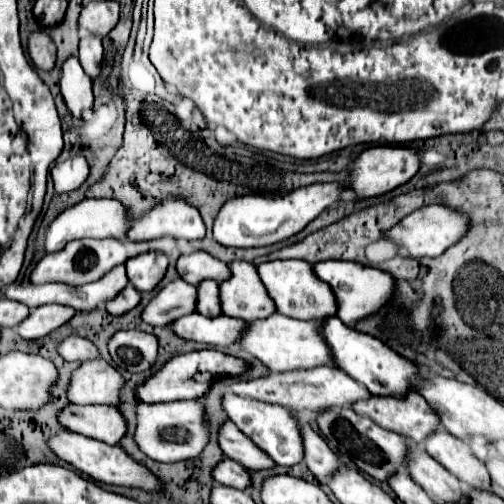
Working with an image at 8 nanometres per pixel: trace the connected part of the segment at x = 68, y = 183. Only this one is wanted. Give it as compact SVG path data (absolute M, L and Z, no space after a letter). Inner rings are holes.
M73 155L69 159L65 159L63 163L57 163L51 169L51 177L55 183L55 193L69 193L81 187L81 183L87 179L89 175L89 165L85 161L85 157L81 155Z

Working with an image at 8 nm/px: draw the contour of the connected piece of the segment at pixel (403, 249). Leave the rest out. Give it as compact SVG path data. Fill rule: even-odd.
M429 205L429 207L421 207L413 211L403 221L399 221L393 229L385 231L385 239L393 241L397 245L397 251L405 257L411 257L411 259L437 257L447 247L457 243L459 237L463 237L463 233L467 231L467 227L469 227L469 221L463 213L455 213L453 209L445 205Z

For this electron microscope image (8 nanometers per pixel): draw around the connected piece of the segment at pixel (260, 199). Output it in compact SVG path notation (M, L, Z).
M315 183L307 187L297 187L287 195L263 197L263 195L245 195L233 197L219 209L213 223L213 239L223 247L267 247L279 241L285 241L305 229L323 209L339 199L341 185L337 183Z

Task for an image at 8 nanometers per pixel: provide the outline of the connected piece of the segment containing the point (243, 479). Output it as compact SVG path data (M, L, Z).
M233 459L219 461L219 465L215 465L211 475L213 475L213 481L217 481L221 485L227 485L227 487L247 489L251 485L247 469L243 465L239 465L237 461L233 461Z

